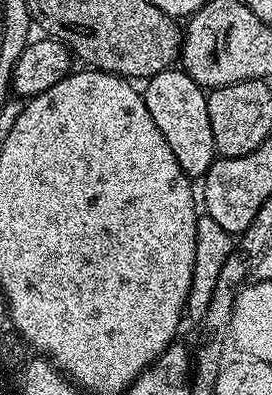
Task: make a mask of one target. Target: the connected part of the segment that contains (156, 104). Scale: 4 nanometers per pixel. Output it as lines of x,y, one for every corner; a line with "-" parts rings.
170,68
163,70
144,83
143,93
147,112
151,112
151,120
163,132
163,140
175,152
175,160
179,160
179,168
188,174
190,179
204,179
205,173
218,157
215,148
215,136
211,136
211,116
207,116
206,91
184,69

